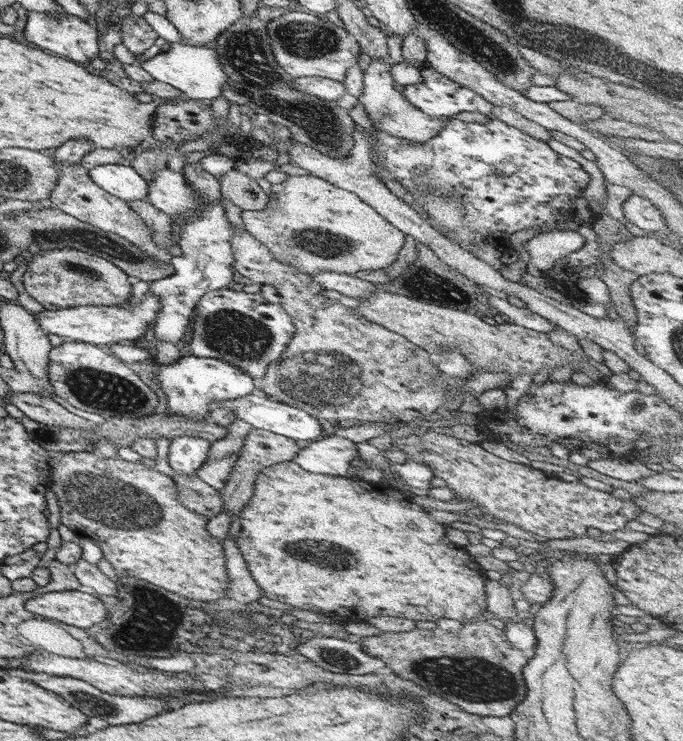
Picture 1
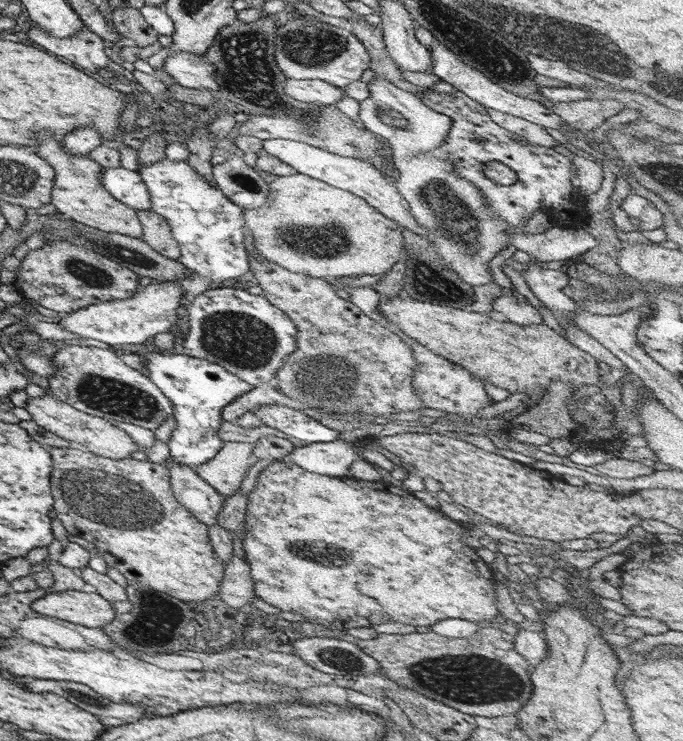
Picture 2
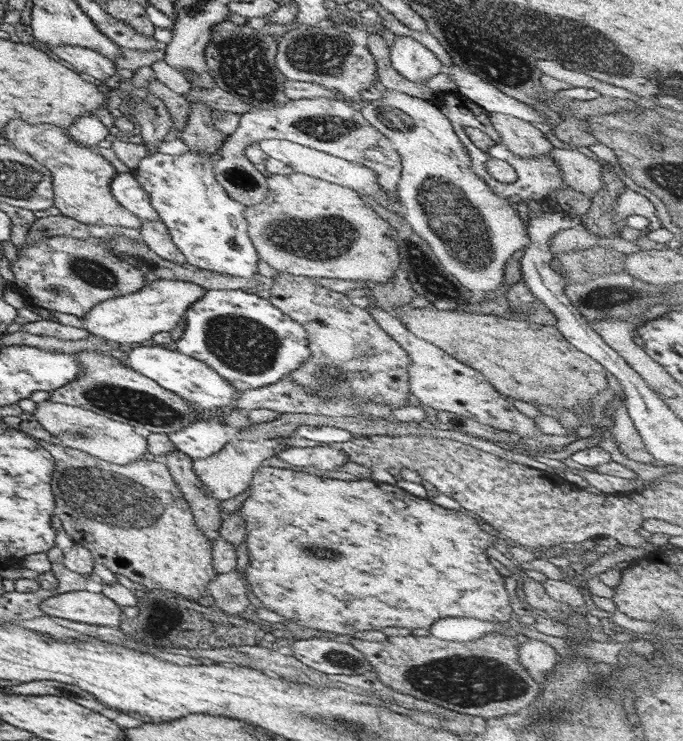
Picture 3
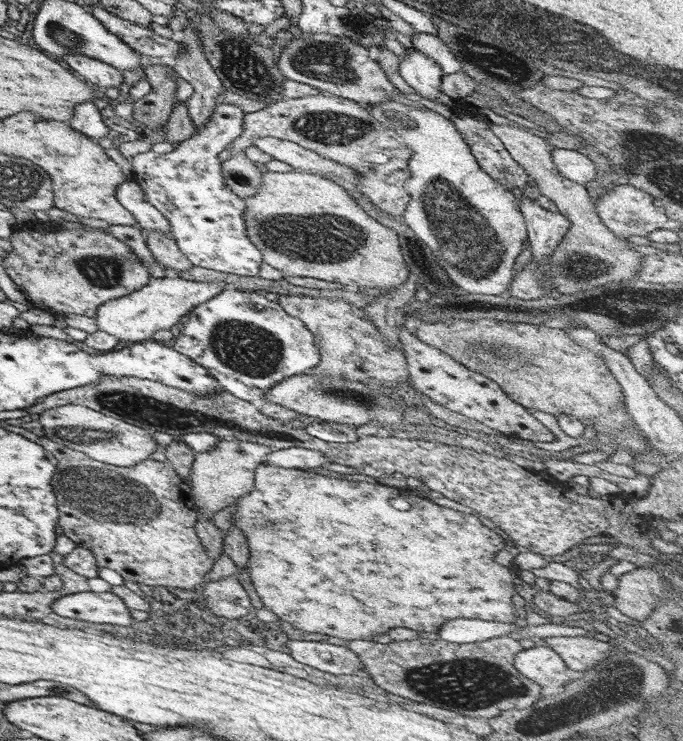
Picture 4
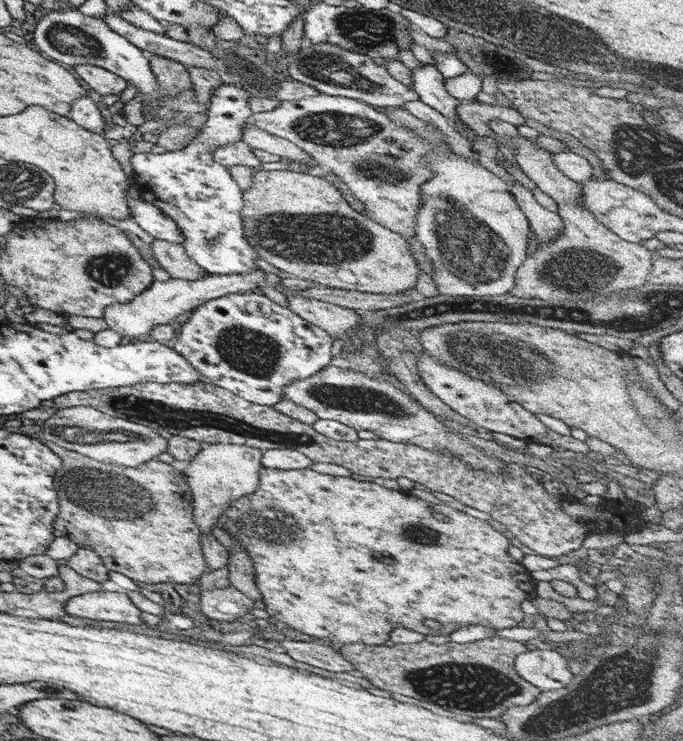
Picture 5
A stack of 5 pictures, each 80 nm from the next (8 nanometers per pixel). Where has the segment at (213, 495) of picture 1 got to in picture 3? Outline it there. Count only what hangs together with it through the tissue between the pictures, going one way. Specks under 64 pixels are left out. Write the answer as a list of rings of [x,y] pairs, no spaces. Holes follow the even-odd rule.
[[[172,450],[162,461],[187,503],[197,530],[207,538],[209,544],[213,544],[213,540],[219,536],[220,502],[211,498],[206,488],[199,484],[192,471],[192,460],[188,456],[178,450]]]

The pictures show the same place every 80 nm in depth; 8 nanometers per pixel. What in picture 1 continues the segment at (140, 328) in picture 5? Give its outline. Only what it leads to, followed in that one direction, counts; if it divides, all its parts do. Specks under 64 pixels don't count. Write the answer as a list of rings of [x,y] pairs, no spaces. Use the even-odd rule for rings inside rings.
[[[147,291],[140,303],[137,306],[129,307],[128,304],[121,304],[119,306],[75,306],[73,308],[61,309],[61,310],[41,310],[38,313],[33,313],[36,323],[39,328],[46,334],[55,334],[55,336],[63,336],[67,340],[79,341],[82,343],[89,343],[98,346],[104,346],[105,344],[113,343],[131,343],[135,338],[141,338],[143,336],[144,328],[152,328],[156,314],[161,309],[161,303],[159,299],[155,297],[152,292]]]

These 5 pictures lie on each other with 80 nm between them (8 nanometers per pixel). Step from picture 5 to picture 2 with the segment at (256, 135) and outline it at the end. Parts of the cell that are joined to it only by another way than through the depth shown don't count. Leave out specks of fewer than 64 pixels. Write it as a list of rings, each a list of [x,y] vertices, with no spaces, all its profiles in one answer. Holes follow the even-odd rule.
[[[265,139],[262,141],[262,148],[267,154],[295,169],[298,174],[316,178],[329,186],[346,190],[362,198],[369,206],[399,226],[426,238],[427,235],[431,235],[427,234],[426,230],[411,216],[408,202],[397,192],[396,185],[389,183],[369,162],[363,162],[359,158],[337,156],[323,149],[289,139]]]

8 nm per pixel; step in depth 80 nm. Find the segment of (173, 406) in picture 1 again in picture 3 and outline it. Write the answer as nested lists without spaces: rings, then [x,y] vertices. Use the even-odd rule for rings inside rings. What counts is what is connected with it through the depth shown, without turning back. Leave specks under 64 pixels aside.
[[[151,342],[130,346],[125,354],[127,357],[121,360],[125,366],[150,378],[161,388],[176,394],[188,402],[192,410],[196,410],[189,426],[167,434],[174,450],[182,452],[193,461],[215,454],[227,442],[227,434],[220,419],[220,410],[231,404],[232,394],[236,391],[227,379],[220,377],[210,366],[196,358],[165,349],[161,345],[153,345]]]

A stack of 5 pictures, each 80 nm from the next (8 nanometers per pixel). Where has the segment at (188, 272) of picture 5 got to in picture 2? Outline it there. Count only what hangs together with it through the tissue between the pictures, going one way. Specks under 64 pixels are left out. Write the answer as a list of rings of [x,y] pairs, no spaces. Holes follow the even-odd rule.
[[[137,209],[136,217],[142,226],[141,240],[161,256],[170,258],[172,261],[177,260],[180,250],[167,221],[151,209],[148,211]]]

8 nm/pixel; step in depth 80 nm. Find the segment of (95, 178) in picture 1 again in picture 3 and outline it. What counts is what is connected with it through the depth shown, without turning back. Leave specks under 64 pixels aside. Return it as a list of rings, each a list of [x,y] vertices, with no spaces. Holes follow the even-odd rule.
[[[117,174],[110,180],[110,193],[121,206],[131,211],[141,222],[159,219],[150,205],[148,194],[134,179],[134,175]]]

